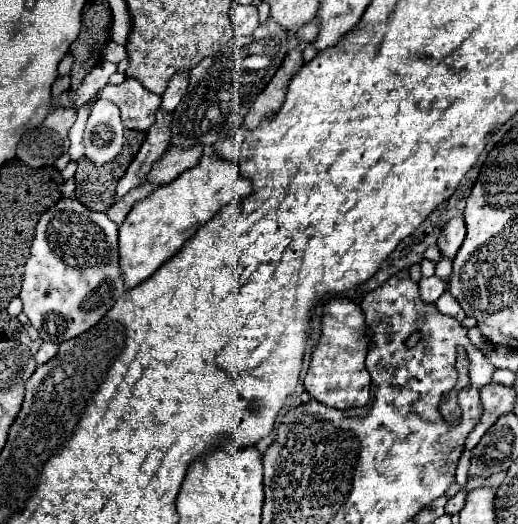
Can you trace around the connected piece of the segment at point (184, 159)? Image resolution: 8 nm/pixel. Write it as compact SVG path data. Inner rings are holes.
M171 145L163 157L153 165L151 173L147 175L147 181L151 183L171 183L175 181L183 171L195 167L199 163L203 155L203 145L197 145L197 147L183 147L179 149L177 145Z

